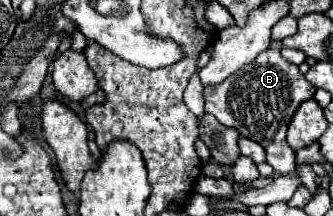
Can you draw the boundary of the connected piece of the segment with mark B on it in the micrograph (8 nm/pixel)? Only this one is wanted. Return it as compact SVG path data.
M268 48L256 56L254 62L228 76L228 80L204 88L204 112L228 128L236 128L240 136L256 138L266 150L266 162L278 174L292 174L296 170L294 152L288 148L286 130L298 106L314 96L316 88L304 78L296 64L280 56L278 48Z

